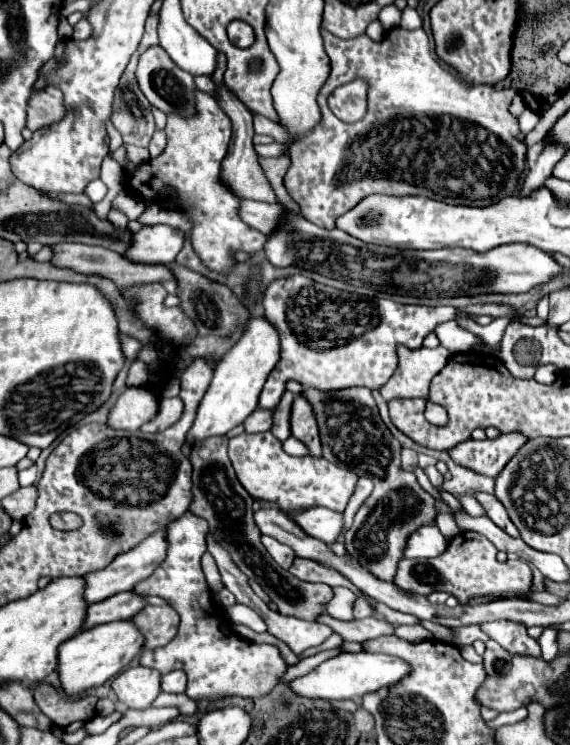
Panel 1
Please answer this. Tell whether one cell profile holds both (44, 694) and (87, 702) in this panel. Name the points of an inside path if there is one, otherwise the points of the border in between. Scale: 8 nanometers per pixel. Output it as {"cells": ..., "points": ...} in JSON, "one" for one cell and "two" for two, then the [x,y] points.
{"cells":"one","points":[[52,701]]}

